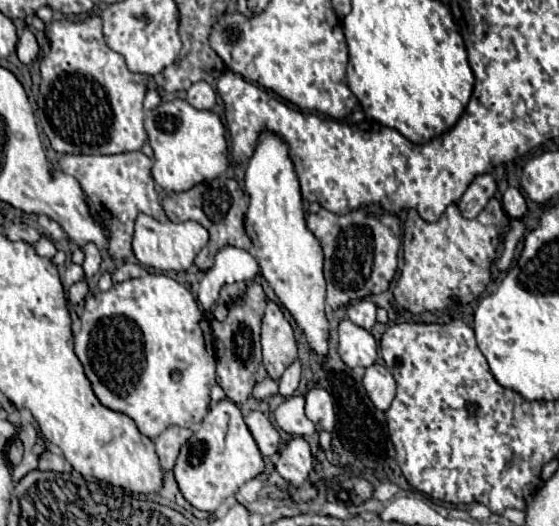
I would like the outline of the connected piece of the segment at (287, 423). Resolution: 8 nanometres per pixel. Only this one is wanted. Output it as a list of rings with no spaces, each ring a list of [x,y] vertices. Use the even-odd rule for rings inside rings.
[[[293,395],[289,399],[285,399],[277,409],[275,409],[275,419],[277,425],[291,433],[291,435],[313,435],[315,433],[315,425],[313,421],[309,421],[305,417],[305,409],[303,409],[303,397],[301,395]]]

